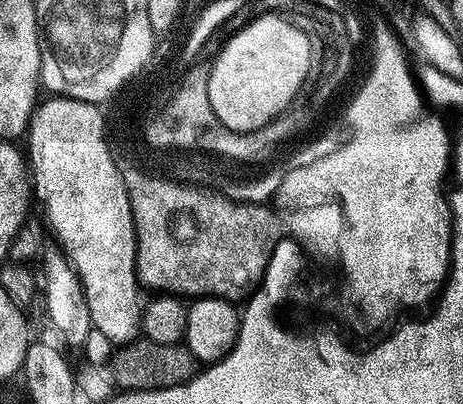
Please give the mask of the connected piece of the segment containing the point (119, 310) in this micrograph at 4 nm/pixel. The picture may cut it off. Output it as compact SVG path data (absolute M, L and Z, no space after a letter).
M54 95L46 100L35 108L30 117L30 128L24 134L27 145L24 153L28 158L28 176L32 182L33 196L37 204L38 201L42 204L42 213L46 216L45 228L54 232L55 239L62 244L62 257L69 262L81 282L91 326L104 331L104 335L108 335L108 339L115 343L133 341L139 336L142 320L142 305L138 301L140 286L136 271L134 208L129 205L125 183L109 155L103 110L98 110L101 108L97 104L71 97Z

